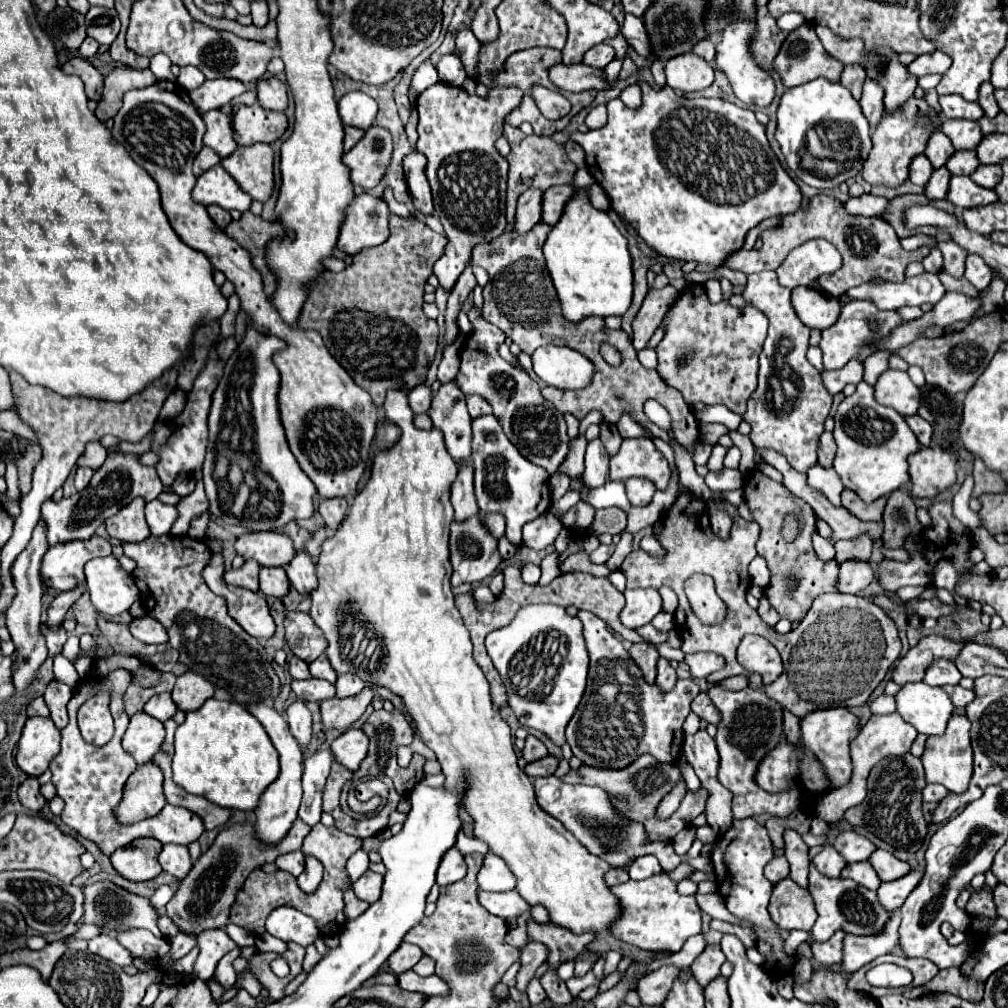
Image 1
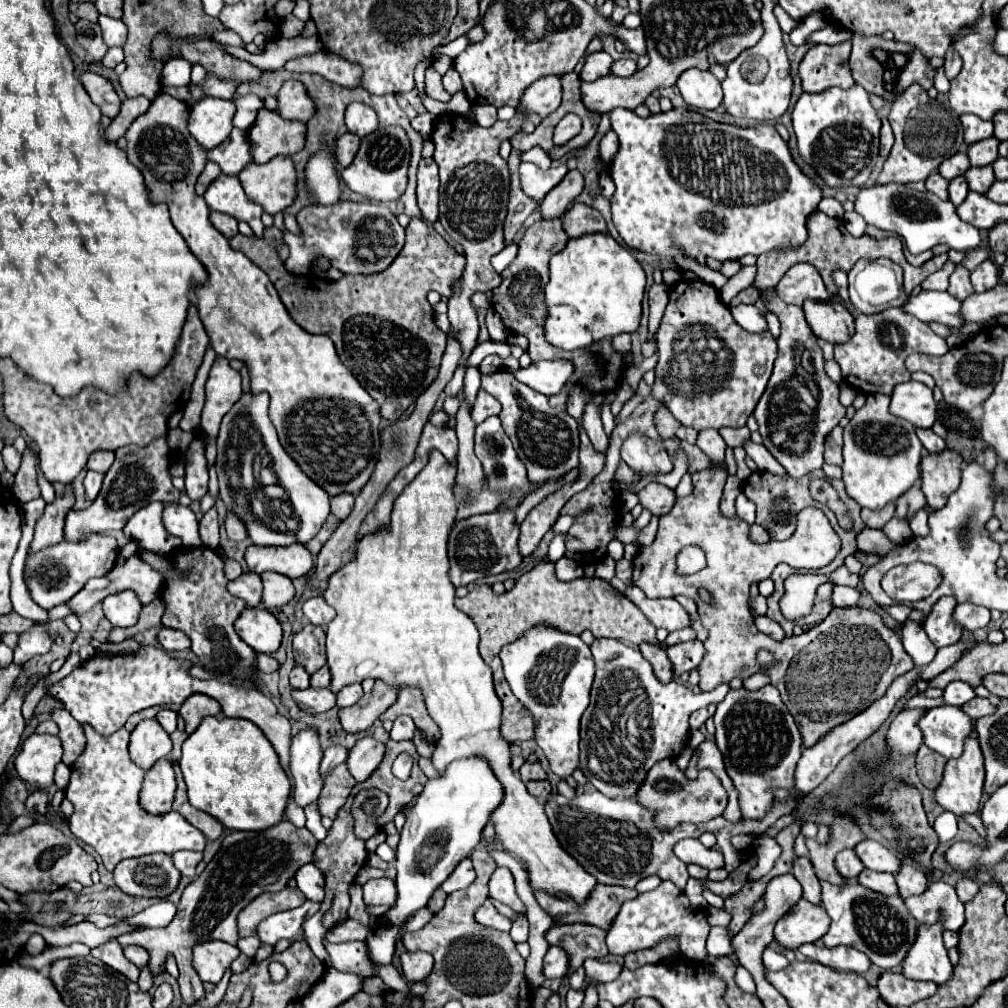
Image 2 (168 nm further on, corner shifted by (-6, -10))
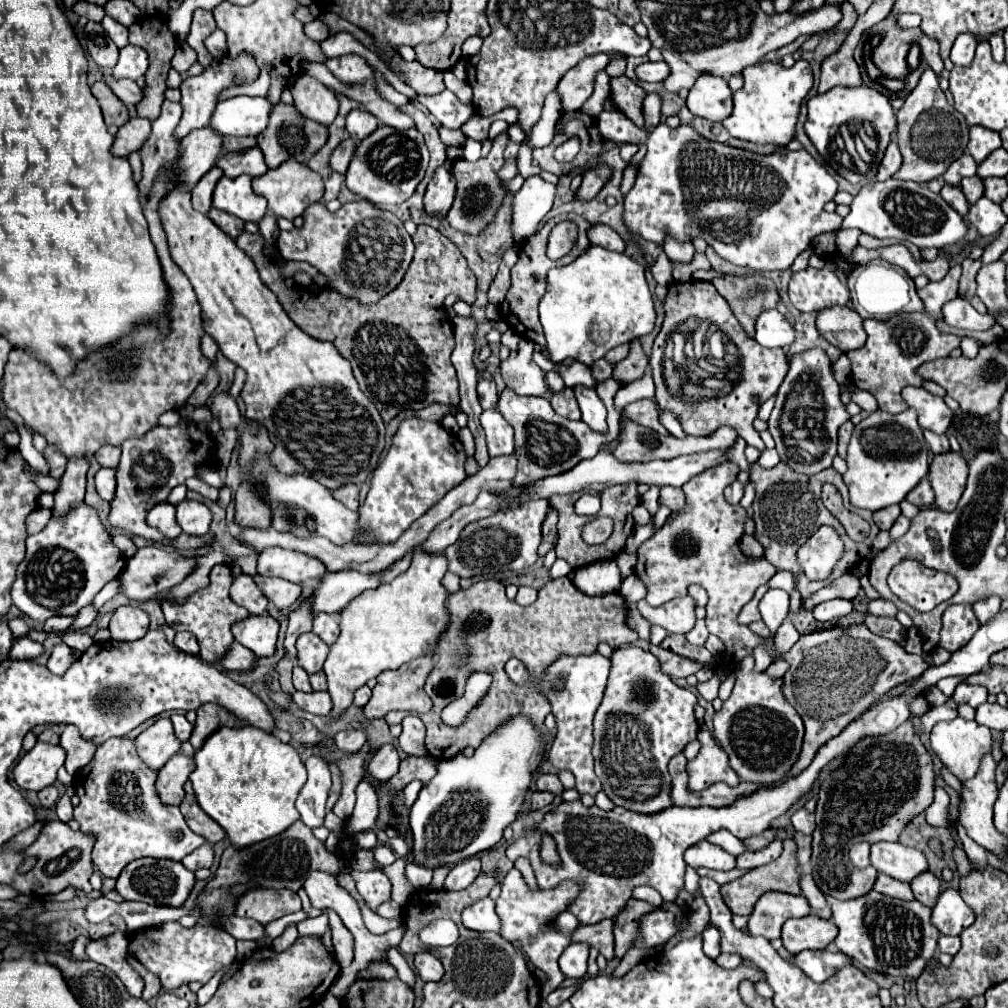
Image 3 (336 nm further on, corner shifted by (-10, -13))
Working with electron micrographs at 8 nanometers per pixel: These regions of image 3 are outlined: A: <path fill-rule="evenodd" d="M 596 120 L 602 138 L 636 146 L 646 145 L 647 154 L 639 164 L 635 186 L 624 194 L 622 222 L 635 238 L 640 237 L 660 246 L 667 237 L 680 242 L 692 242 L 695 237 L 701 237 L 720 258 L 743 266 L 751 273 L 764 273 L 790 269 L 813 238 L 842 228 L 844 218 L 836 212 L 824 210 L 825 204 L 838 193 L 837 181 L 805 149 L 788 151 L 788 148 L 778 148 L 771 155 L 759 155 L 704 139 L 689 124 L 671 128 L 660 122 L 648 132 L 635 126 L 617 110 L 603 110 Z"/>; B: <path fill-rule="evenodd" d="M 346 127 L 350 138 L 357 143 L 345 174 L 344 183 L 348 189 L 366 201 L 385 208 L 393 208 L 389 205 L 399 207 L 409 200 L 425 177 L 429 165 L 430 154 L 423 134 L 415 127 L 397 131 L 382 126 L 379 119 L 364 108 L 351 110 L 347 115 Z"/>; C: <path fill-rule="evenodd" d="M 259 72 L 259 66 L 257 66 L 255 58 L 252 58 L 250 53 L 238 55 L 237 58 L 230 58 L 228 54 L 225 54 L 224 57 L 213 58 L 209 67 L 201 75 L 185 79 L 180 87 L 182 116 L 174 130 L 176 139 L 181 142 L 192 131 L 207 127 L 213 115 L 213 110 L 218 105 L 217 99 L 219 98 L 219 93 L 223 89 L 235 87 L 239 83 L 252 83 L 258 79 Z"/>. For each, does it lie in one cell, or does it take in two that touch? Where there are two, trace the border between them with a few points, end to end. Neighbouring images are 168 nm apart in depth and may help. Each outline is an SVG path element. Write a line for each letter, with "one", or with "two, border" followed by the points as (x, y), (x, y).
A: one
B: two, border (381, 125), (369, 134), (357, 143)
C: one

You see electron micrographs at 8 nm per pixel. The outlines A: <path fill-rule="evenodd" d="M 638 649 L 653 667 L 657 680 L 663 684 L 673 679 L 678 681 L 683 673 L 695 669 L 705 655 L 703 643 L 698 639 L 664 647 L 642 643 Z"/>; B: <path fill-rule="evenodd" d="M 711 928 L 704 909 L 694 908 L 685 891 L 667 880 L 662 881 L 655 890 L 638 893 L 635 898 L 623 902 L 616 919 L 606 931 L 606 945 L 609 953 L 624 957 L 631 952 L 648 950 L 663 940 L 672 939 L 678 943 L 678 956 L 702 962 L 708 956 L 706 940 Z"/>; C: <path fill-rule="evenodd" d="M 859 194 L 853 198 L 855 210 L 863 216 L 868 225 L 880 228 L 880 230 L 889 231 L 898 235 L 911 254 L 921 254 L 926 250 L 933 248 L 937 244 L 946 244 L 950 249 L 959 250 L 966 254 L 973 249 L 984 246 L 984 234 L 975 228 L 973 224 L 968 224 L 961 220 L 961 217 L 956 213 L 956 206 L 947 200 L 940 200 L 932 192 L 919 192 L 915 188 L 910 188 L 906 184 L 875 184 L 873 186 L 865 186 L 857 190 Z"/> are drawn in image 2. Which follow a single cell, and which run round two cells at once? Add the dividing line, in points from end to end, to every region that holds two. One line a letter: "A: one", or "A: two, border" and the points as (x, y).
A: two, border (664, 647), (663, 649), (671, 664), (672, 676), (674, 678)
B: one
C: one

